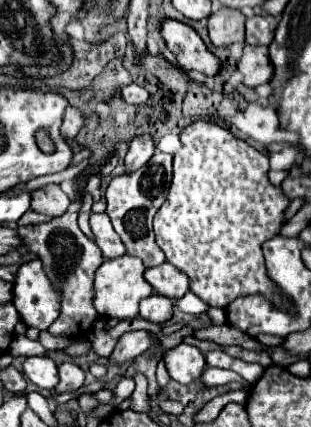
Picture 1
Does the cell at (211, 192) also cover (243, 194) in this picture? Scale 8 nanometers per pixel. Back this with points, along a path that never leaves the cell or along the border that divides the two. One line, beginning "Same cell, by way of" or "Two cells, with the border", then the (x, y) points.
Same cell, by way of (229, 198)

